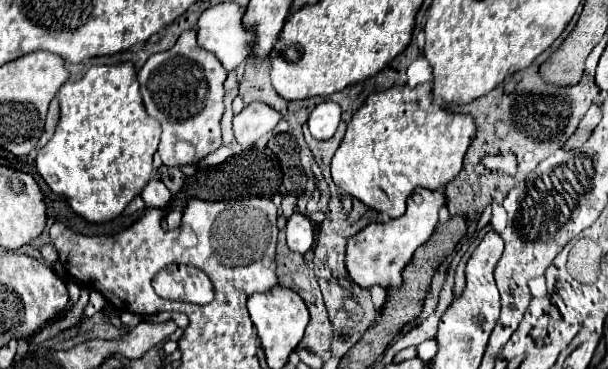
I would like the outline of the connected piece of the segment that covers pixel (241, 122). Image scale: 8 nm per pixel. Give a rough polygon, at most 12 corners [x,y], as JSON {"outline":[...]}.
{"outline":[[251,102],[233,118],[235,140],[249,148],[281,114]]}

